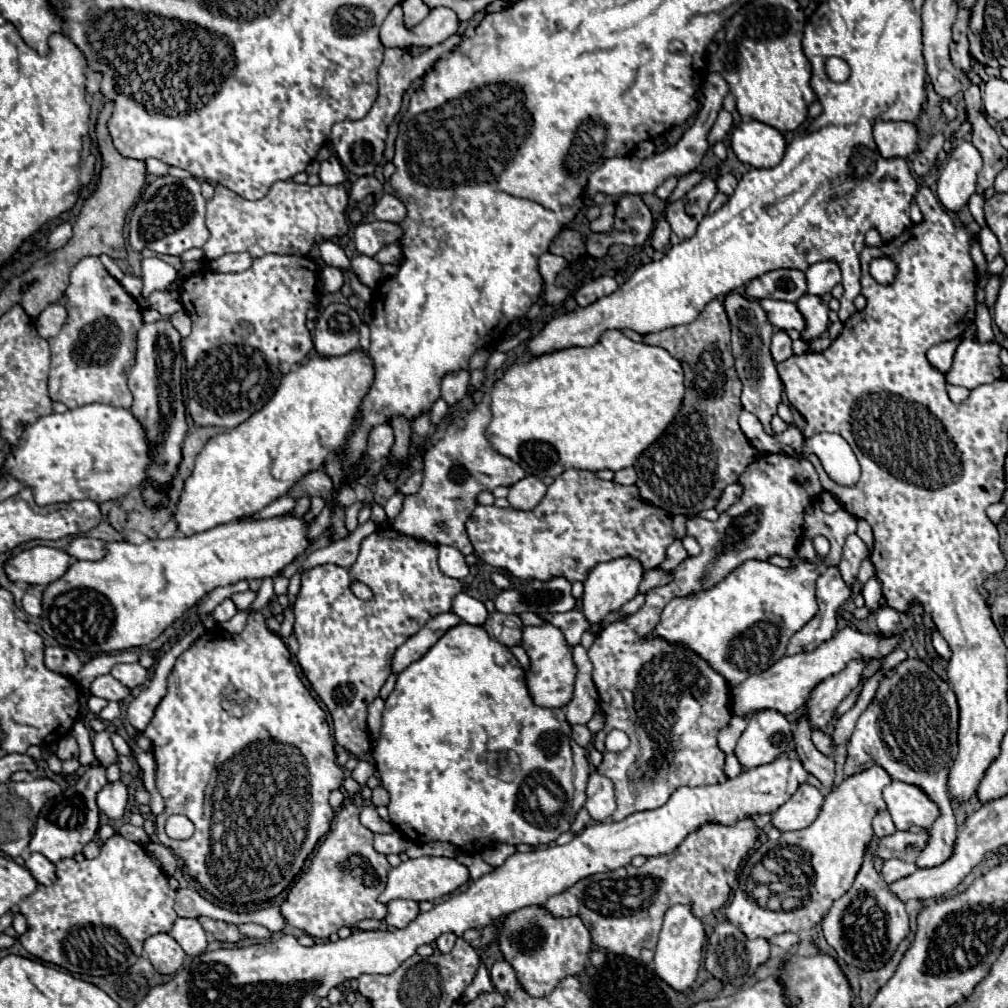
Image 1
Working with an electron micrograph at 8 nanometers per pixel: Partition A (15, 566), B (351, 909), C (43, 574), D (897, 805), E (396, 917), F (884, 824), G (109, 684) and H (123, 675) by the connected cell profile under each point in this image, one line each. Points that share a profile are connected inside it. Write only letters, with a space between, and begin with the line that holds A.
A C
B
D
E
F
G
H

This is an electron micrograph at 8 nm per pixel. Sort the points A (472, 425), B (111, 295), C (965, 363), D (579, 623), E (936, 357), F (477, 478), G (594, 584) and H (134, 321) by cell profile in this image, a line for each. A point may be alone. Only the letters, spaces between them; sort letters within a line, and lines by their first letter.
A F
B H
C
D
E
G

